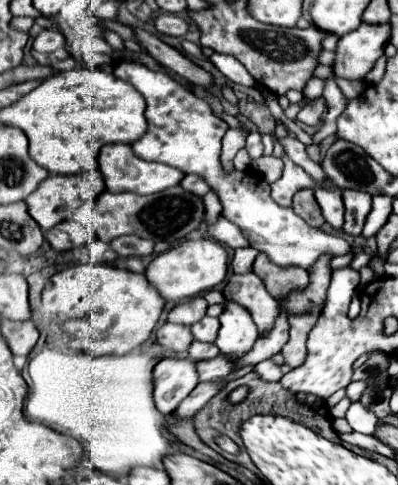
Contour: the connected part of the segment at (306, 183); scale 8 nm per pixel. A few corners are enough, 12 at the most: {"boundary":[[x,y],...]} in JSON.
{"boundary":[[282,157],[284,173],[270,185],[270,197],[280,207],[292,207],[292,195],[316,187],[302,167]]}

